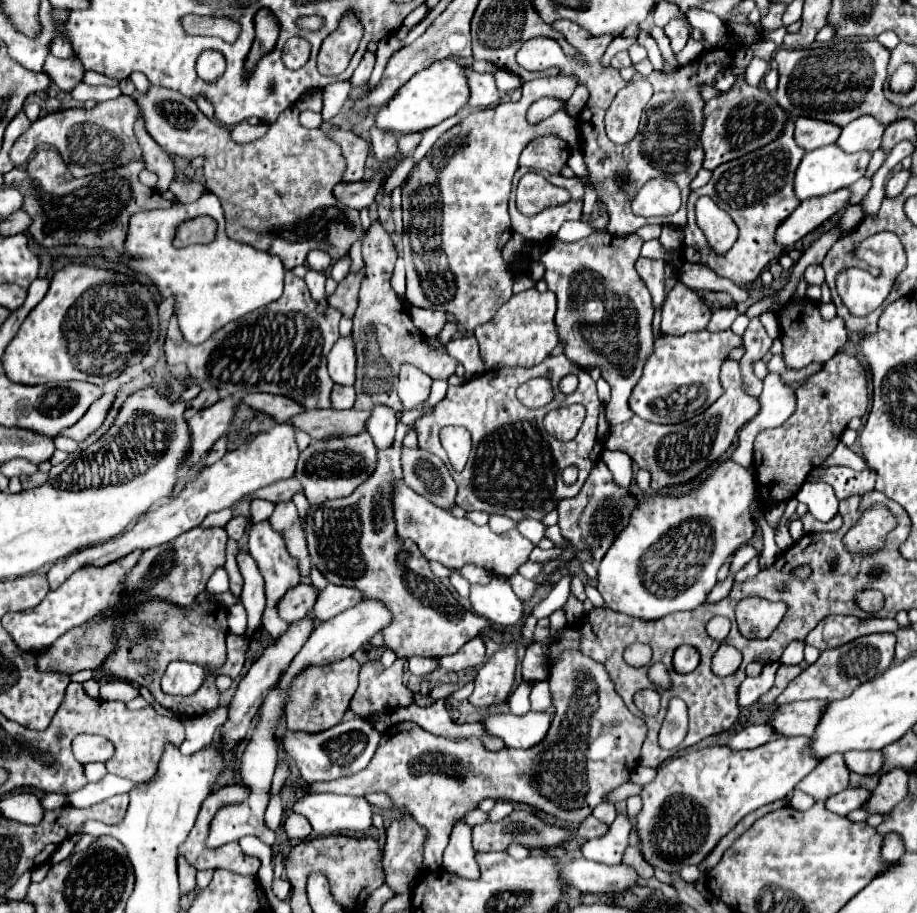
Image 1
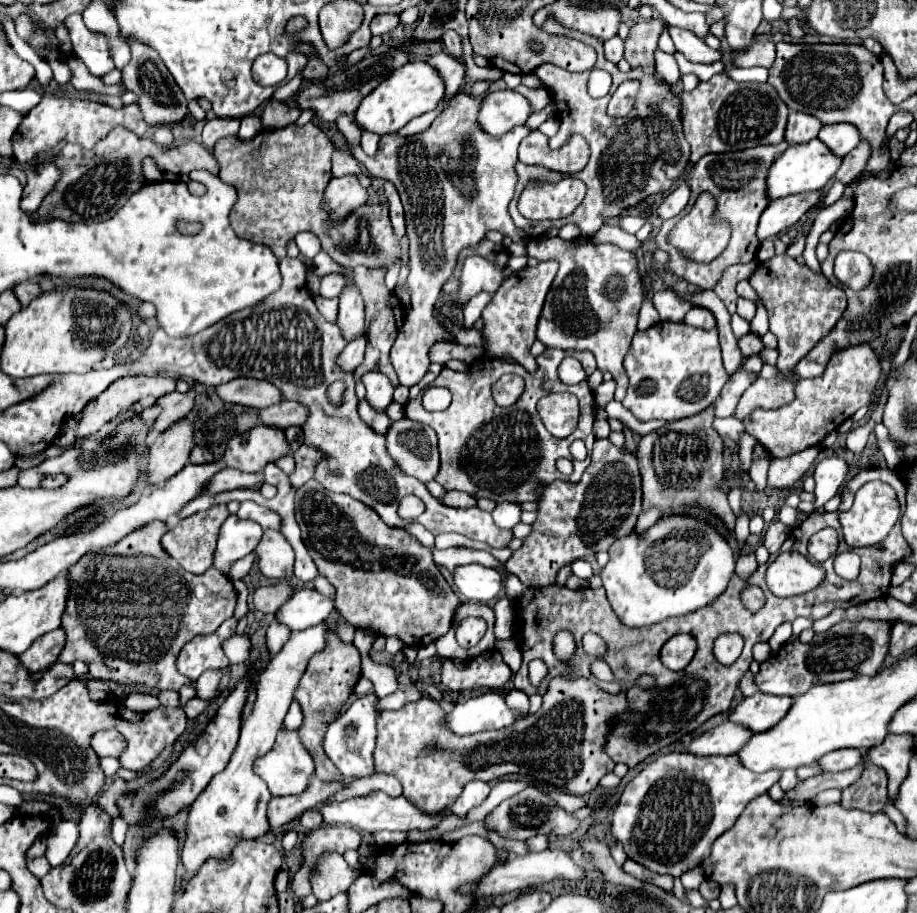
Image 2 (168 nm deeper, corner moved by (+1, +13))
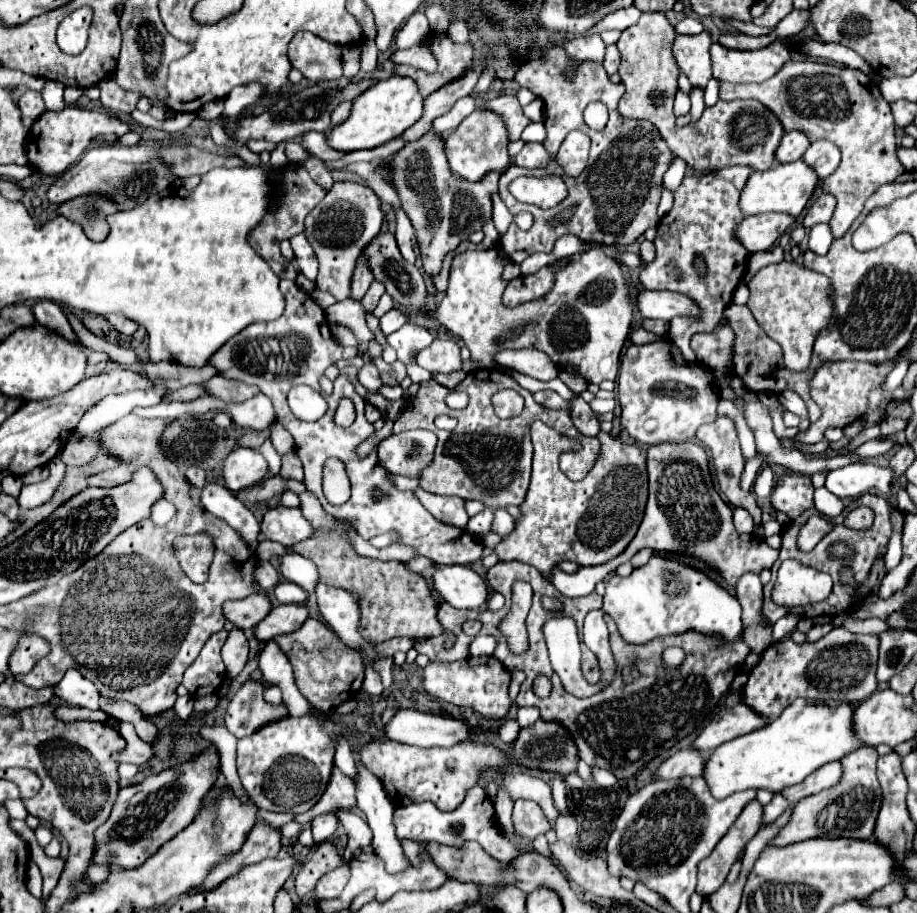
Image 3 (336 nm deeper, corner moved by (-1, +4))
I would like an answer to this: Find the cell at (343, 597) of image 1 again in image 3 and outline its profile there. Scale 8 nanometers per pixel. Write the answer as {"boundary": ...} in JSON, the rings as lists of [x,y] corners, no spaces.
{"boundary":[[[275,605],[271,613],[253,629],[259,641],[269,641],[279,635],[289,635],[301,629],[301,625],[311,617],[305,605]]]}

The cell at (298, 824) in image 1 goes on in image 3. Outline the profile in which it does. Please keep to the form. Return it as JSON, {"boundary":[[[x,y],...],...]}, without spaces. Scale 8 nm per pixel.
{"boundary":[[[327,813],[327,815],[319,815],[313,819],[311,823],[311,831],[313,831],[313,839],[315,843],[323,843],[327,841],[329,837],[333,837],[333,833],[337,831],[337,817],[333,813]]]}

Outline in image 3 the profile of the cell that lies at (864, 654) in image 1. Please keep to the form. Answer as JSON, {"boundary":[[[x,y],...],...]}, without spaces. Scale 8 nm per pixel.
{"boundary":[[[843,627],[815,643],[795,643],[789,637],[769,645],[761,653],[761,661],[751,669],[749,681],[743,687],[743,703],[757,709],[759,715],[775,719],[797,697],[807,699],[843,699],[861,703],[877,689],[877,659],[879,639],[873,635],[855,635]]]}

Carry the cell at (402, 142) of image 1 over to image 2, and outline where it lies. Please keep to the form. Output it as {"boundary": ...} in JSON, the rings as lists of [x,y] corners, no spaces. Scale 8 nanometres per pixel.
{"boundary":[[[363,132],[359,144],[361,144],[361,148],[363,148],[369,156],[373,156],[373,154],[377,152],[377,144],[379,144],[379,140],[381,140],[381,136],[375,136],[375,134],[371,134],[371,132]]]}

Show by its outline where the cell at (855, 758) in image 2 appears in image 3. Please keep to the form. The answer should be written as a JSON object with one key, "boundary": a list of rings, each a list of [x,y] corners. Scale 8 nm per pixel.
{"boundary":[[[839,761],[827,763],[827,765],[819,767],[815,773],[811,773],[811,777],[805,777],[799,785],[793,785],[791,789],[783,789],[783,795],[787,797],[789,803],[797,803],[803,797],[815,795],[823,789],[837,785],[841,781],[841,777],[843,777],[843,765]]]}

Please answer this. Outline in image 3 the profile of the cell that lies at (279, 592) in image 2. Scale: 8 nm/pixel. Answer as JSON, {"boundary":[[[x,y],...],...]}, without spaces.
{"boundary":[[[253,593],[247,599],[227,601],[227,605],[223,605],[223,615],[227,617],[227,621],[243,631],[253,629],[259,621],[263,621],[263,617],[267,617],[269,611],[271,599],[265,593]]]}

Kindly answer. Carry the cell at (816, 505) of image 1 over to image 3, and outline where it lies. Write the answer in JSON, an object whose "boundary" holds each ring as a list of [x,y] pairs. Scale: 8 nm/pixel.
{"boundary":[[[857,461],[847,467],[829,471],[825,487],[837,497],[857,499],[857,495],[863,495],[869,489],[879,489],[883,491],[883,495],[887,495],[891,479],[893,479],[891,467],[883,469],[869,461]]]}

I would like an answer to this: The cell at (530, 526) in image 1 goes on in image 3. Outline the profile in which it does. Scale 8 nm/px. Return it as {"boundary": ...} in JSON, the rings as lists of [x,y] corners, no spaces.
{"boundary":[[[485,509],[483,513],[469,519],[467,531],[471,535],[475,535],[475,537],[483,537],[483,535],[487,535],[491,531],[491,525],[493,525],[493,513],[491,513],[491,509]]]}

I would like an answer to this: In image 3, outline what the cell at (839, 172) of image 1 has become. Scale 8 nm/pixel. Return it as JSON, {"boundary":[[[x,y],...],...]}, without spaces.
{"boundary":[[[803,159],[793,161],[793,163],[777,163],[775,167],[771,167],[767,171],[751,173],[751,177],[743,189],[743,197],[741,197],[739,205],[743,207],[743,213],[747,213],[747,215],[779,211],[779,213],[791,213],[793,217],[797,217],[807,207],[817,183],[819,183],[817,173]]]}

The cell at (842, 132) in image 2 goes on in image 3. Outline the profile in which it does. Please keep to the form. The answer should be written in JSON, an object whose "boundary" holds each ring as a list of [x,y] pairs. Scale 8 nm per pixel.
{"boundary":[[[815,141],[809,145],[807,153],[803,155],[803,159],[817,171],[817,175],[829,177],[831,173],[835,173],[835,169],[839,167],[841,161],[841,151],[835,143],[831,141]]]}

